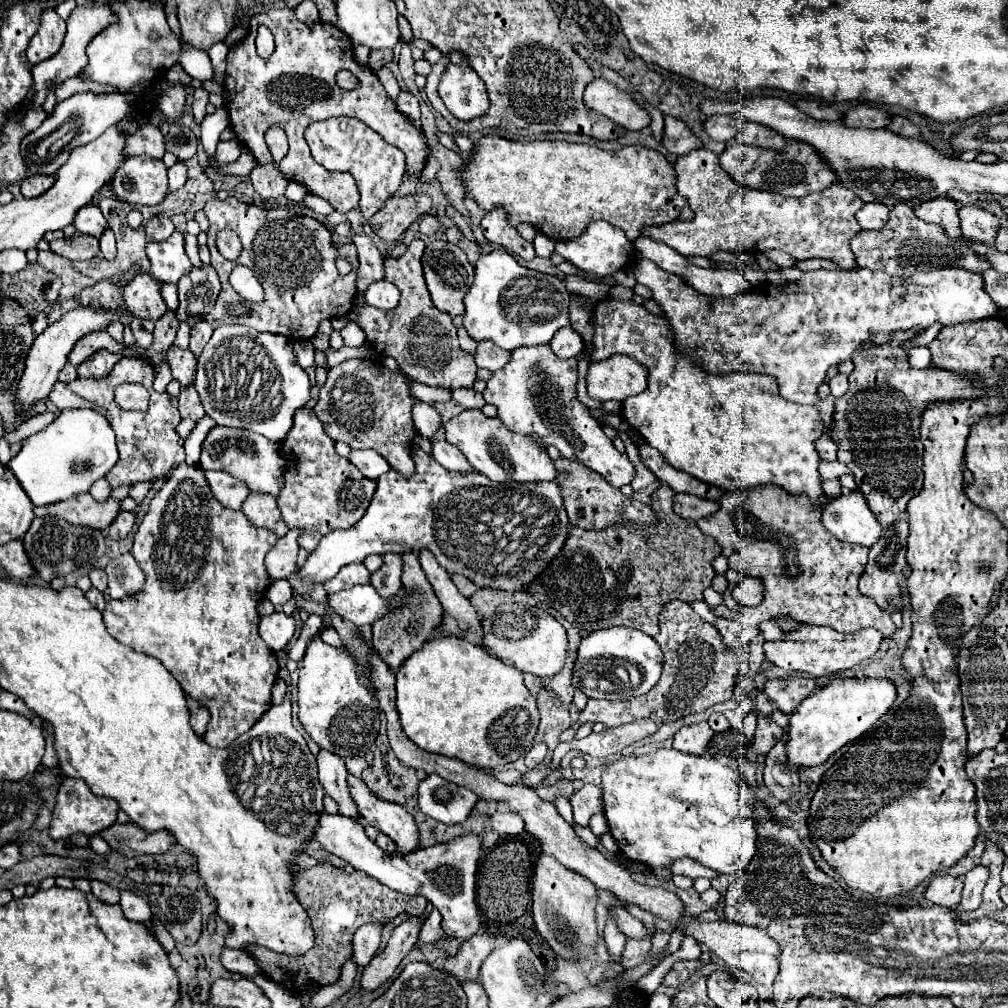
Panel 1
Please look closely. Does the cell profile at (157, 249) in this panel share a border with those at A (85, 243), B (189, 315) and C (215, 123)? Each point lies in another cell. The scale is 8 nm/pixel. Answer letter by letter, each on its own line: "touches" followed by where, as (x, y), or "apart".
A: apart
B: touches (185, 273)
C: apart

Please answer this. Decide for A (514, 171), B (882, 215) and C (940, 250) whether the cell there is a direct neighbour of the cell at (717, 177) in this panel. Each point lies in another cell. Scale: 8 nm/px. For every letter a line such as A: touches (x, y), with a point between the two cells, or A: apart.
A: touches (675, 185)
B: touches (856, 218)
C: touches (849, 247)

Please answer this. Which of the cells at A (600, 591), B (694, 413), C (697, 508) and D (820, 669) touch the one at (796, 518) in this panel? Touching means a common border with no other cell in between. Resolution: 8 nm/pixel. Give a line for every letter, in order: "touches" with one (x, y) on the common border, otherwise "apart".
A: touches (709, 535)
B: touches (765, 485)
C: touches (710, 514)
D: touches (842, 632)

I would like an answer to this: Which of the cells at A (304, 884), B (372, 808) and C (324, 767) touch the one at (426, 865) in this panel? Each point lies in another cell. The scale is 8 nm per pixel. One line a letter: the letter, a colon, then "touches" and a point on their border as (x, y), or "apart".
A: touches (390, 887)
B: touches (406, 854)
C: touches (348, 818)

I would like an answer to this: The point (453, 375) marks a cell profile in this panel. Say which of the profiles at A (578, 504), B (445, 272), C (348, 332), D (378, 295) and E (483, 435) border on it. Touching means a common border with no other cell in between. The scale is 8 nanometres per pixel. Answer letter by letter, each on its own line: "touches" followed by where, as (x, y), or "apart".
A: apart
B: touches (428, 289)
C: touches (361, 329)
D: touches (396, 304)
E: apart

